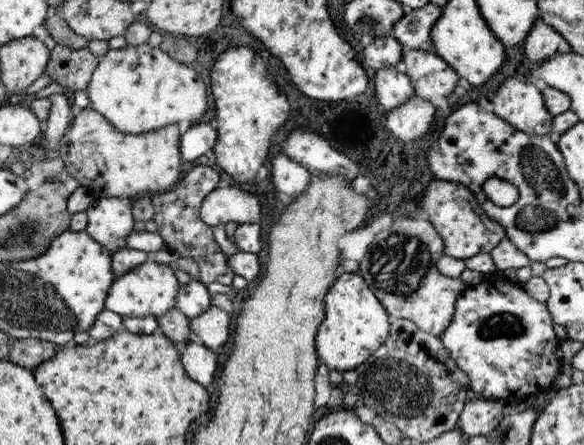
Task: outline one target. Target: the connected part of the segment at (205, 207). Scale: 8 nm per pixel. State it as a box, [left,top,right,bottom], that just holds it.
[199,187,261,228]

